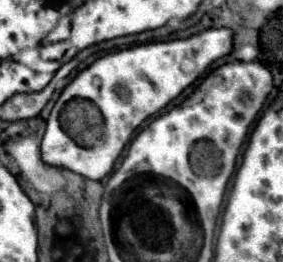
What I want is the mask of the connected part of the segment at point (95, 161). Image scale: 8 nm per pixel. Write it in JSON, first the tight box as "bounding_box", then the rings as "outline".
{"bounding_box":[41,27,233,179],"outline":[[[221,27],[205,29],[179,41],[145,43],[99,57],[95,63],[73,77],[73,81],[63,89],[57,103],[53,105],[41,141],[43,161],[55,167],[71,169],[87,179],[103,179],[113,171],[113,165],[131,139],[133,131],[147,117],[155,115],[169,101],[173,101],[199,75],[203,75],[203,71],[213,61],[229,55],[231,49],[233,31]]]}

